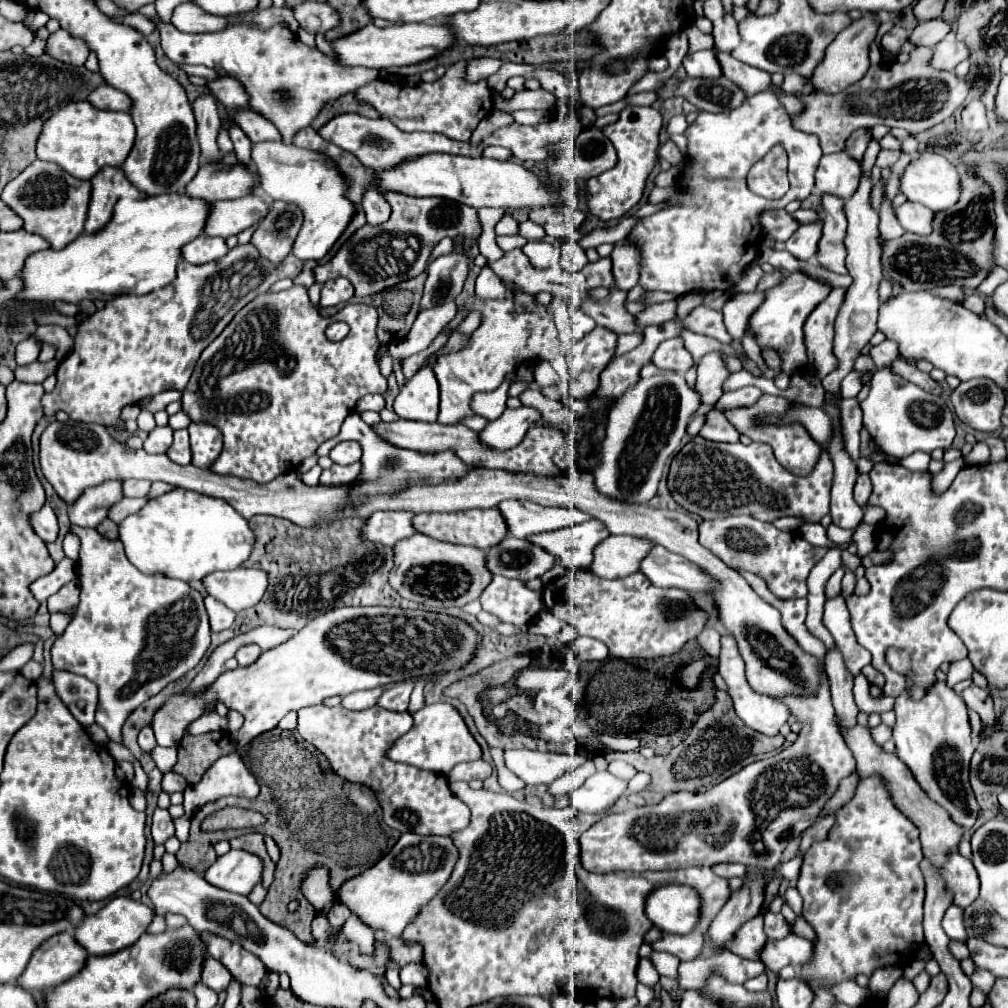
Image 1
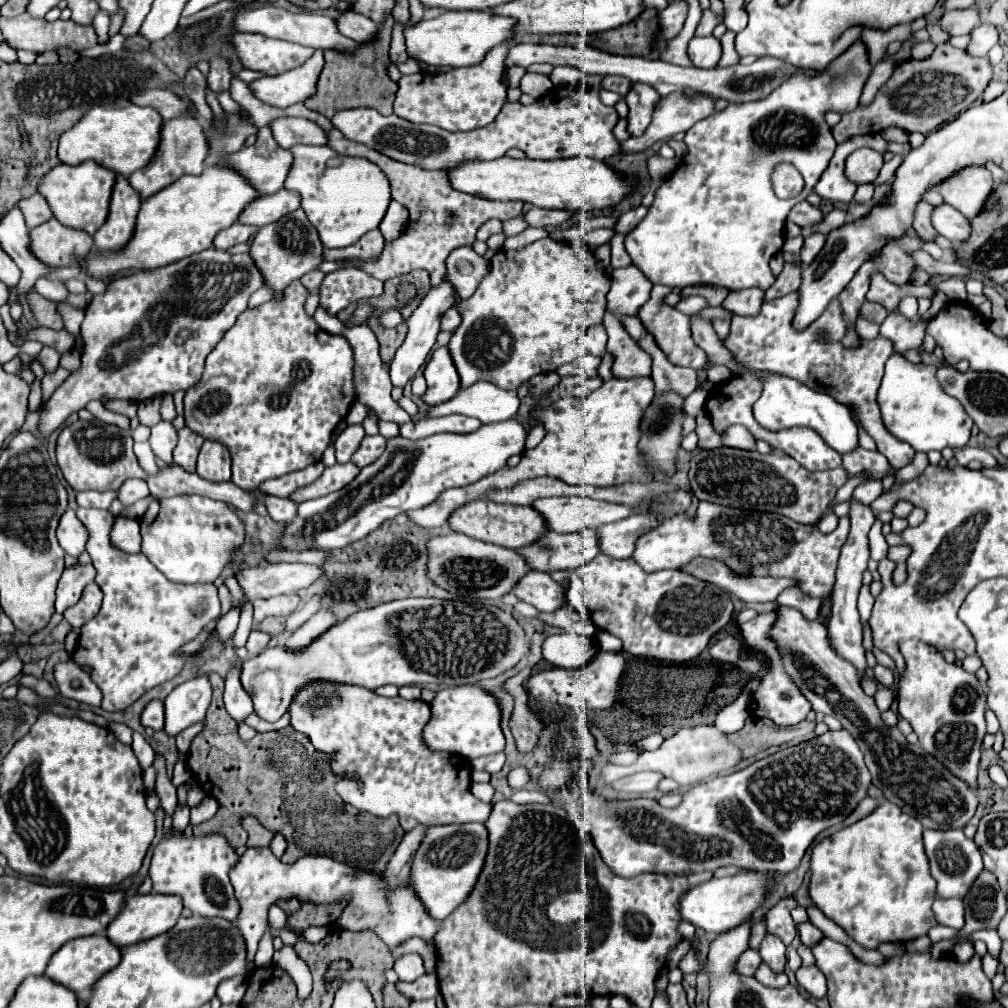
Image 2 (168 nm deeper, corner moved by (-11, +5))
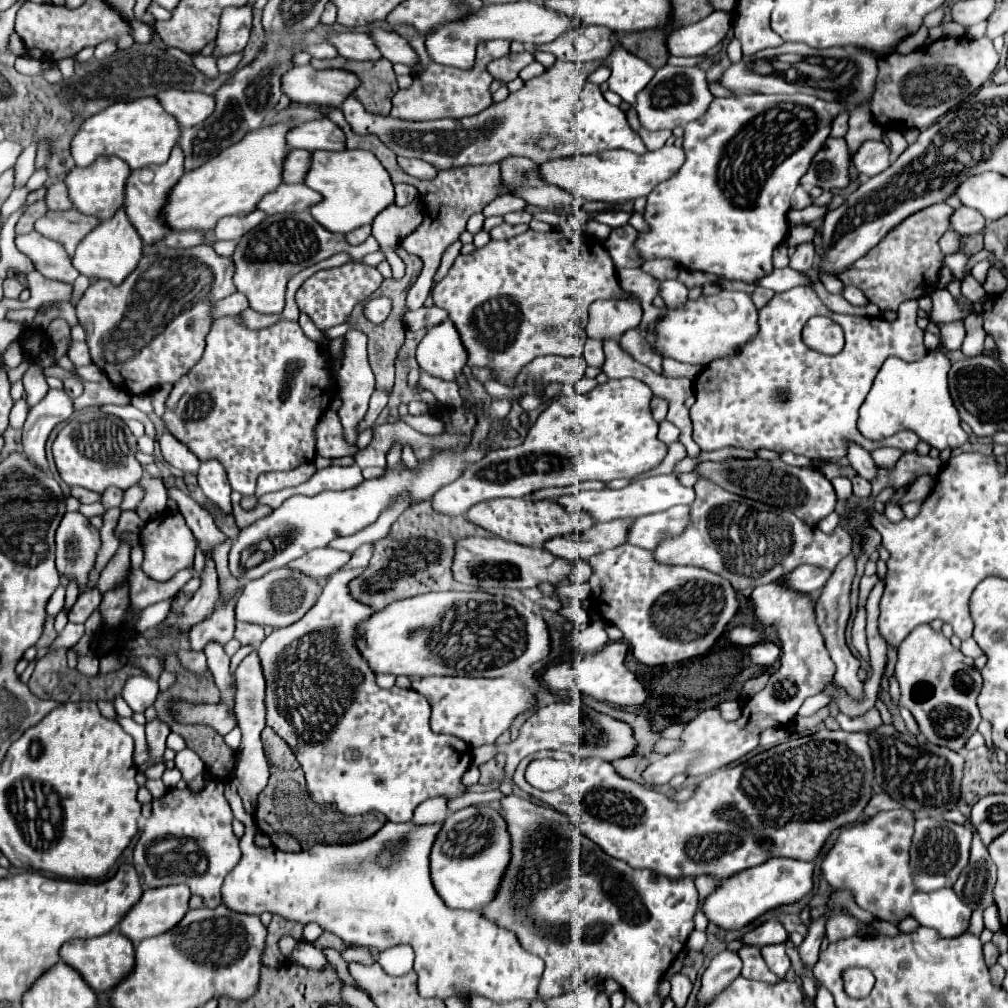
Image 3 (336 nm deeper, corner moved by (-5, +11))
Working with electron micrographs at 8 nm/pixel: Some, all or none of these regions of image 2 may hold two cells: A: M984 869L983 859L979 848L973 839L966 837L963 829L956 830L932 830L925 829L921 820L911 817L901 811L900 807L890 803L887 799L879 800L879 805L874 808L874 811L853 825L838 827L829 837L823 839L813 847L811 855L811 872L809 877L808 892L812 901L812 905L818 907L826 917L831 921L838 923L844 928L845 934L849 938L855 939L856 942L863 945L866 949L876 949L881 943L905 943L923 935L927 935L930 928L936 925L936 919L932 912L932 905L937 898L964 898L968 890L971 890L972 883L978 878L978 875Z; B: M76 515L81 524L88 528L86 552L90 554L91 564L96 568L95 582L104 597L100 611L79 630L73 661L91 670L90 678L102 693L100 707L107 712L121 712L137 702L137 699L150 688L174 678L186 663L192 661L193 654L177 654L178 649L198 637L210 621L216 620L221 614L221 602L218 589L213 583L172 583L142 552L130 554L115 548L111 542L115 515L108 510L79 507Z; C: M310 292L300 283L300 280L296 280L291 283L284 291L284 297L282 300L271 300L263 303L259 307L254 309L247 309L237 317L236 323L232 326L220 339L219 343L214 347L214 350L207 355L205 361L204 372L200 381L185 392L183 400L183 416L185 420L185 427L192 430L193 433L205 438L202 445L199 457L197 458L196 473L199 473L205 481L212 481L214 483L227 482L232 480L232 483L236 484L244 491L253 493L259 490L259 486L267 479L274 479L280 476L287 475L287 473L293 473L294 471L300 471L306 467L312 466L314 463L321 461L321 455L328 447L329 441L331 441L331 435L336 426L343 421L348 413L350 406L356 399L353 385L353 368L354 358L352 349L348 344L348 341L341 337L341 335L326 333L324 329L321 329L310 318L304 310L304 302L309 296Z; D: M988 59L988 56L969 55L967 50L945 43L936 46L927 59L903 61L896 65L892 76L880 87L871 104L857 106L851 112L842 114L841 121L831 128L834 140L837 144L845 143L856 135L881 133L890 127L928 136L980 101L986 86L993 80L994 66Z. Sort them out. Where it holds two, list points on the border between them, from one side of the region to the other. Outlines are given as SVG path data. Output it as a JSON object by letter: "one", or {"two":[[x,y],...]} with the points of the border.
{"A":{"two":[[925,829],[922,832],[922,843],[929,873],[936,883],[937,897]]},"B":"one","C":{"two":[[205,440],[215,440],[227,448],[232,479]]},"D":"one"}

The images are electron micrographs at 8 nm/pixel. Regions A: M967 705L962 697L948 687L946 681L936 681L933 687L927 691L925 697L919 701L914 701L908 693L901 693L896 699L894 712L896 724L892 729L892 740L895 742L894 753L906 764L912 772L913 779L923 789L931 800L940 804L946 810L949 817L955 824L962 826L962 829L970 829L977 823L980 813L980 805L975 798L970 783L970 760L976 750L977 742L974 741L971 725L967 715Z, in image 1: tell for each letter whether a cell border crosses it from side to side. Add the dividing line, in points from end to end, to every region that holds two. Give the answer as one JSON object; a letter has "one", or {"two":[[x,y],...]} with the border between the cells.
{"A":"one"}

